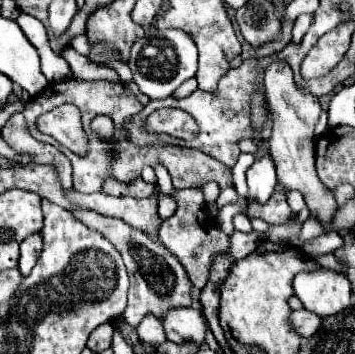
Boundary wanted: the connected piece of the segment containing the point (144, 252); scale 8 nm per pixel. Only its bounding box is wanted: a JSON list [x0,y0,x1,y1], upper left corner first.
[73,211,191,327]

